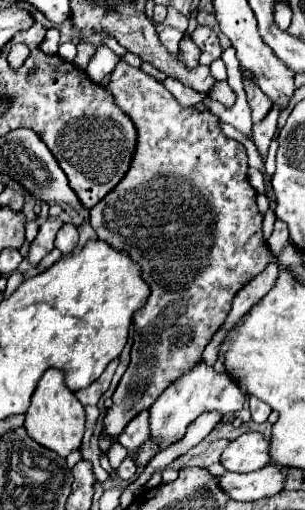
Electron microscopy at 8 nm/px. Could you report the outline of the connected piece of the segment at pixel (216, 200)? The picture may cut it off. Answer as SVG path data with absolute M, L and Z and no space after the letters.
M119 63L113 73L111 73L111 83L107 85L107 89L113 93L115 97L115 103L131 117L131 121L135 123L137 127L137 151L135 151L135 157L133 157L133 163L131 163L131 169L127 171L125 179L119 183L119 187L115 187L101 203L97 203L91 213L89 213L89 223L91 227L95 229L97 237L101 241L105 241L109 247L113 247L115 251L125 251L135 265L139 265L139 271L141 271L141 277L143 281L149 283L149 299L145 301L145 305L135 311L133 315L133 327L135 327L135 337L133 337L133 349L131 349L131 363L123 375L123 379L119 381L119 387L117 391L113 393L113 407L107 411L105 419L103 419L103 433L113 437L113 441L117 441L117 437L123 433L123 427L127 427L127 423L139 415L139 411L145 411L151 407L151 403L155 403L157 395L163 393L171 383L175 383L175 379L183 377L195 363L201 361L201 353L203 349L207 347L207 343L211 341L211 337L215 335L215 331L223 325L229 309L231 309L231 301L233 297L239 293L239 289L251 281L255 275L259 275L269 263L273 263L273 255L265 243L265 237L263 237L263 229L261 229L261 223L263 223L263 213L257 209L257 203L255 203L255 189L249 185L247 181L247 153L245 153L245 147L239 143L239 141L233 141L229 137L225 137L221 133L221 127L219 127L219 117L213 115L211 111L197 111L193 107L181 107L179 101L175 101L175 97L163 87L161 81L153 79L151 75L143 73L141 69L137 67L131 67L127 63Z

